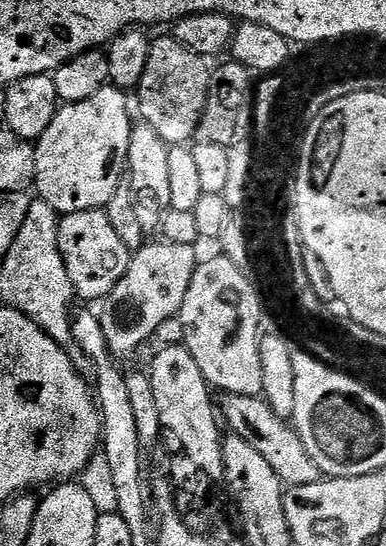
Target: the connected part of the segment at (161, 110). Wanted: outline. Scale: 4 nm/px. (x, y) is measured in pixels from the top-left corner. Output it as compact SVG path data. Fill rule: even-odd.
M172 35L161 37L158 41L154 40L149 46L149 58L139 86L139 94L141 93L139 113L148 123L151 123L151 126L155 127L159 139L169 147L184 146L197 137L197 126L205 116L205 103L209 99L211 88L211 69L209 73L209 69L205 65L208 64L187 47L183 47Z

